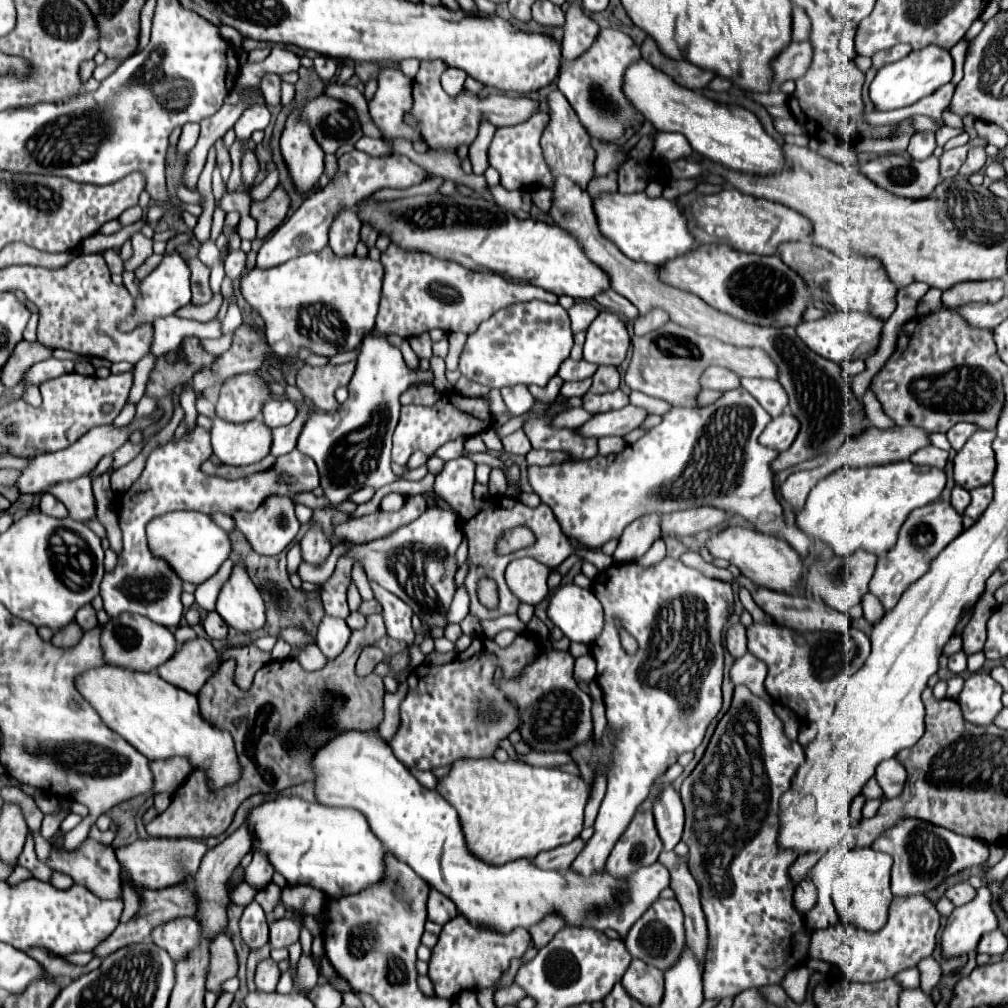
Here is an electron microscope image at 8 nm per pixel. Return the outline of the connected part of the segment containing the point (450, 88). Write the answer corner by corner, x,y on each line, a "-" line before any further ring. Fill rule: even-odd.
447,68
447,72
443,72
443,76
441,76
443,90
449,96
457,96
463,90
465,78
467,78
467,74
463,70
459,70
459,68

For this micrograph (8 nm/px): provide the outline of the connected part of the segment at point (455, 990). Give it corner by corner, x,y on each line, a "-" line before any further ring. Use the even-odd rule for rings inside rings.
455,916
443,926
433,956
429,960
429,978
433,982
435,996
453,1000
463,990
497,988
501,976
509,970
509,962
517,956
521,958
529,944
529,932
525,928
515,928
515,932
487,932
487,928
471,928
463,916

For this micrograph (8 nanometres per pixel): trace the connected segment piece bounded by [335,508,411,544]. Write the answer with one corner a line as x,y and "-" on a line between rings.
403,508
397,512
385,512
385,510
377,510
373,514
361,516
361,518
351,518
339,526
335,526
335,536
347,542
357,542
363,544
367,540
375,540
381,538
389,532
393,532
395,528
409,524
411,520
405,520
403,516

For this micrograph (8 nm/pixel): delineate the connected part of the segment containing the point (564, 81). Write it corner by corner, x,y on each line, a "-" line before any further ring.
601,28
601,36
595,38
595,44
591,44
589,52
583,52
579,60
571,60
571,64
563,62
557,86
593,138
599,140
621,138
627,126
643,124
643,116
633,108
633,104
625,98
621,90
627,66
639,58
641,58
639,46
627,34
623,34
617,28

